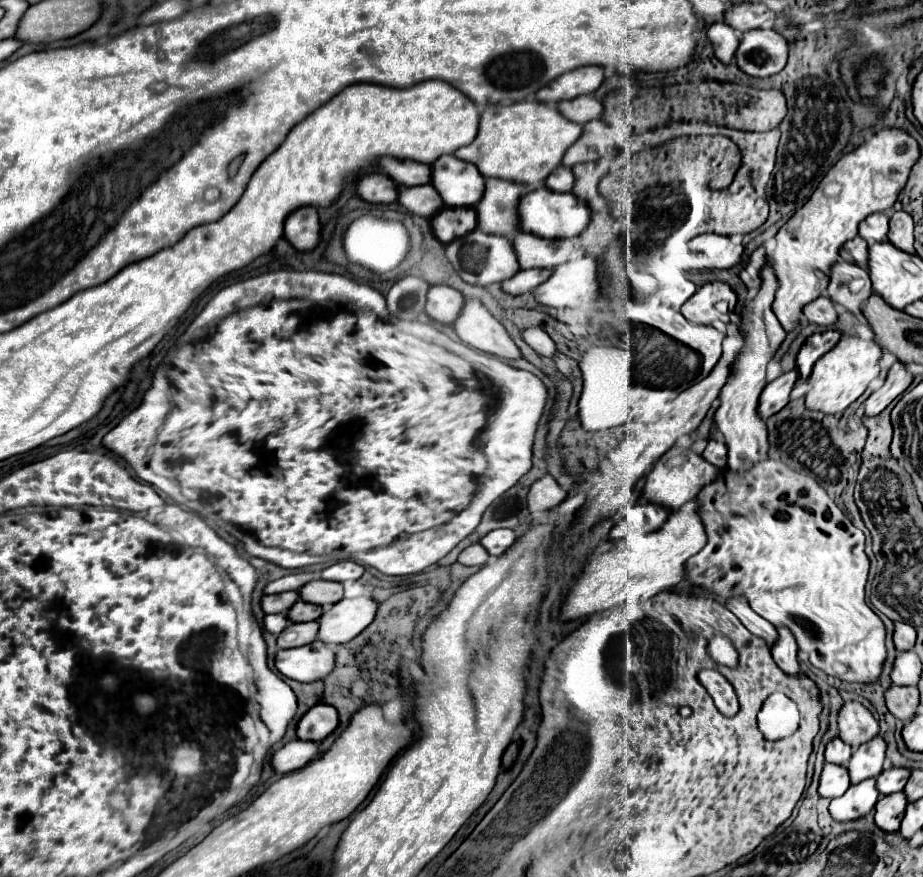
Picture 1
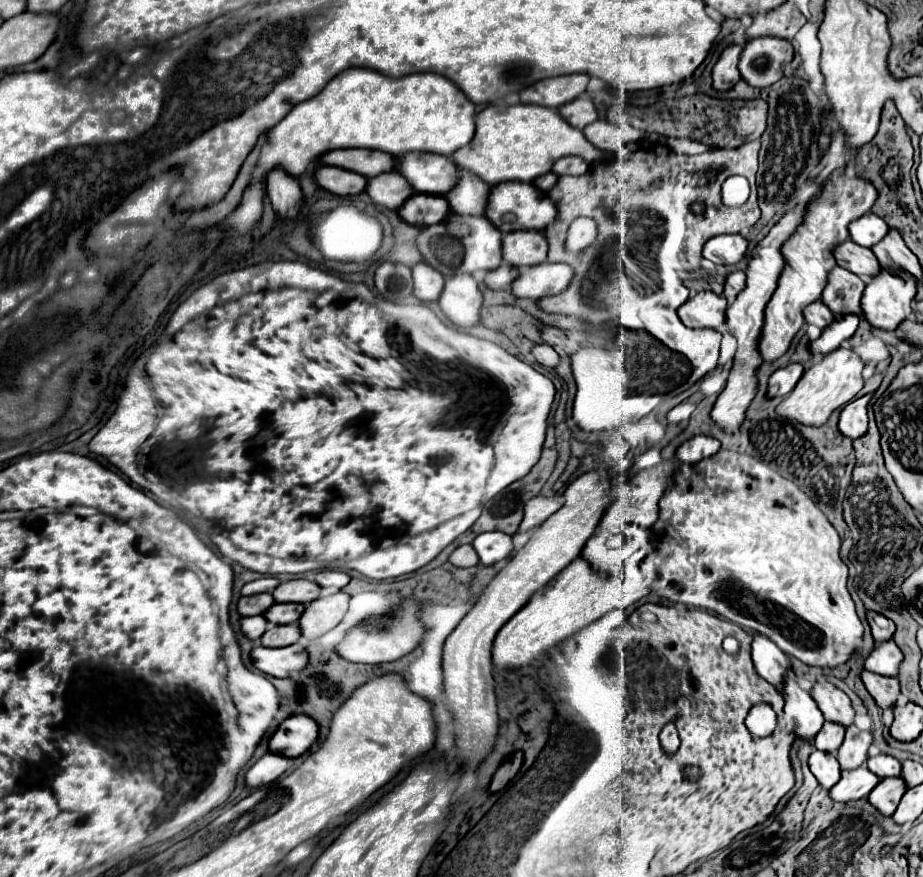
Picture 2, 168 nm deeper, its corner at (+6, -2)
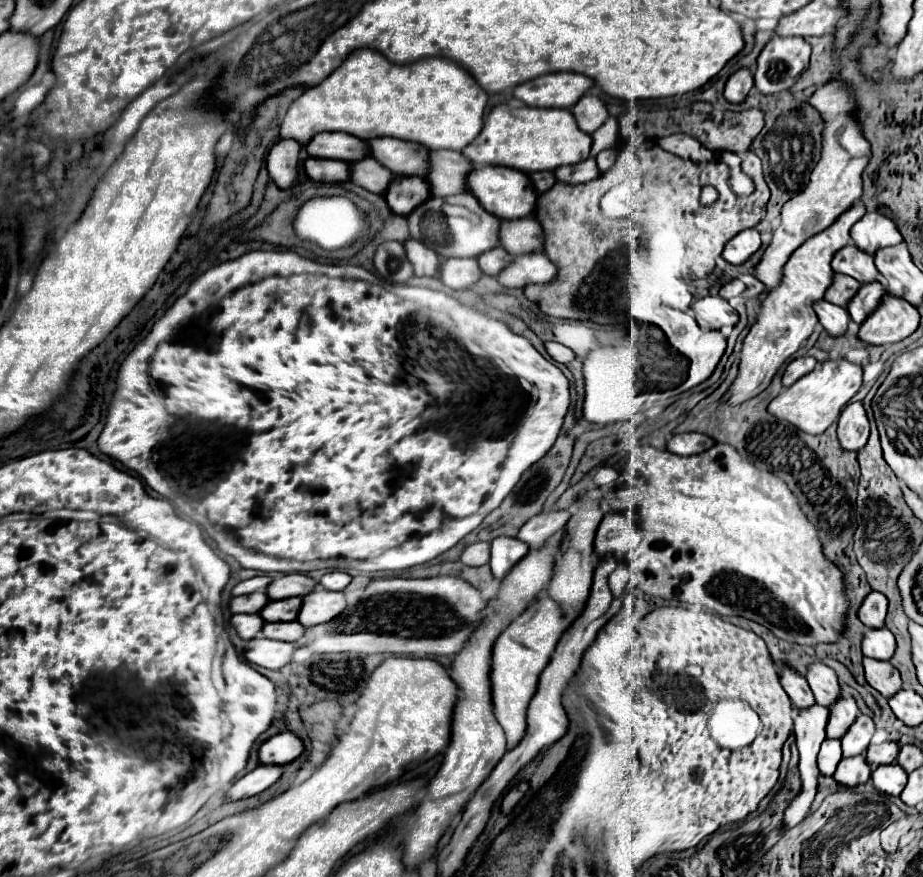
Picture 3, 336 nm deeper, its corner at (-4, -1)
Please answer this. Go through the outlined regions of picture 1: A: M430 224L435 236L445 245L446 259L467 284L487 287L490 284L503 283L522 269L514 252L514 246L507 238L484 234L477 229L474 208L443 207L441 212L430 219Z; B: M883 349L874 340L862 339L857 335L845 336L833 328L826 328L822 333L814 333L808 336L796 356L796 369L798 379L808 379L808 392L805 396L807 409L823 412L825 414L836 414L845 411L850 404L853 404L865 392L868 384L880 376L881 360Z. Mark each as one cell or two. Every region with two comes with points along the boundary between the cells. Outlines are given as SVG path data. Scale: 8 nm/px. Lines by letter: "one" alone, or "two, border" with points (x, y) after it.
A: two, border (476, 229), (466, 235), (450, 240), (445, 245)
B: two, border (842, 336), (812, 366), (808, 379)

